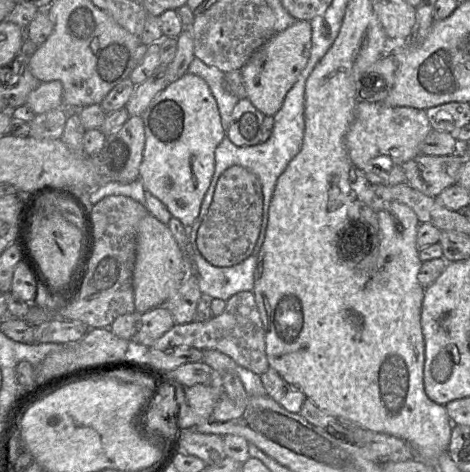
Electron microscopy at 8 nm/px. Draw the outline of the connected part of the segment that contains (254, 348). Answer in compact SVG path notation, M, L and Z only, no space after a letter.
M243 291L226 301L224 312L207 322L175 324L148 349L165 351L180 346L194 347L199 350L217 350L232 358L238 365L261 376L269 369L266 355L265 330L253 291Z

